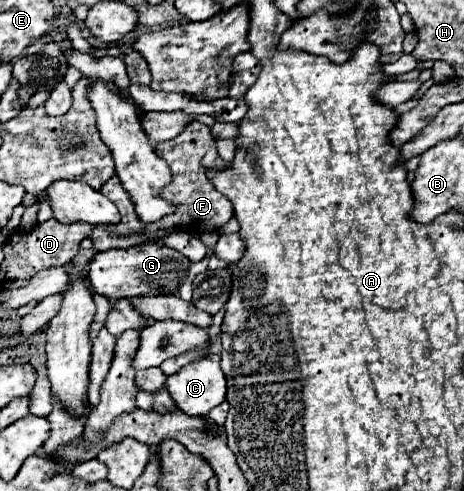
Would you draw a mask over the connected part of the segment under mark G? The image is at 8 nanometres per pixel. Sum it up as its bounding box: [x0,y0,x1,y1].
[89,243,191,299]

